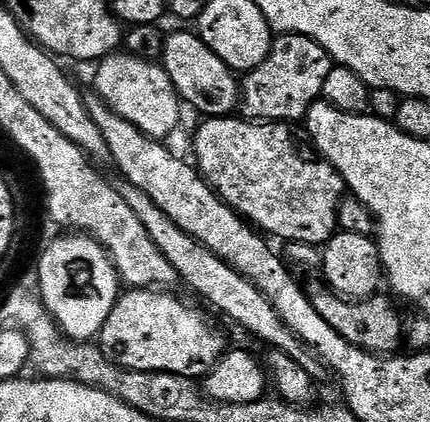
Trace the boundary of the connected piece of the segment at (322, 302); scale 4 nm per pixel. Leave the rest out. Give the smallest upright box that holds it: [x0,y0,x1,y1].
[307,281,403,357]

